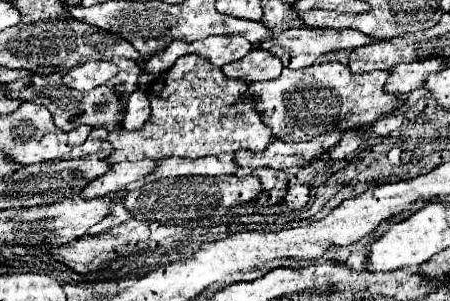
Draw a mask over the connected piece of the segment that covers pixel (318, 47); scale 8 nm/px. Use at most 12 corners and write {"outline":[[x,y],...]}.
{"outline":[[283,30],[261,42],[297,70],[321,54],[375,42],[359,30]]}

